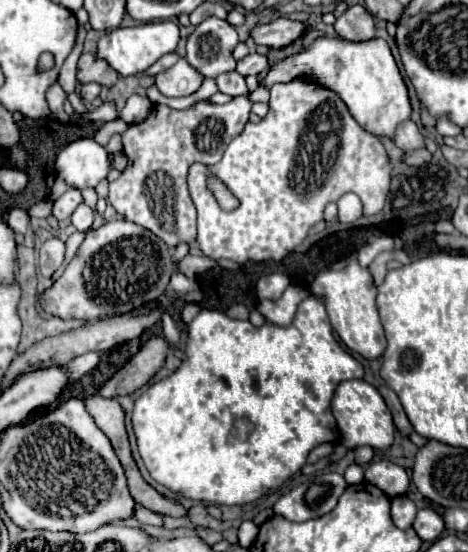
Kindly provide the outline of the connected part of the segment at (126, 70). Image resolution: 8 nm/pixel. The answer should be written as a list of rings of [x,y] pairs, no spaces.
[[[172,20],[138,24],[138,26],[132,26],[132,28],[116,28],[108,34],[100,36],[96,58],[106,60],[108,66],[112,70],[116,70],[120,76],[134,76],[134,74],[148,70],[160,56],[174,52],[178,40],[180,40],[178,24],[172,22]]]

